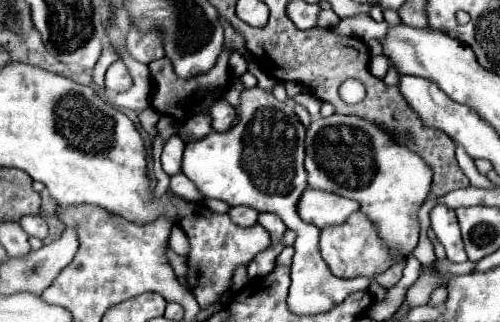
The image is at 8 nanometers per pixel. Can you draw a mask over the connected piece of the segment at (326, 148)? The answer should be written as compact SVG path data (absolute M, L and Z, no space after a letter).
M332 114L328 118L314 120L306 132L306 172L310 186L356 200L366 216L376 224L380 236L390 242L392 255L406 256L416 248L420 234L418 210L430 194L432 172L418 154L406 148L406 144L396 142L382 126L374 126L374 122L360 116L344 114Z

